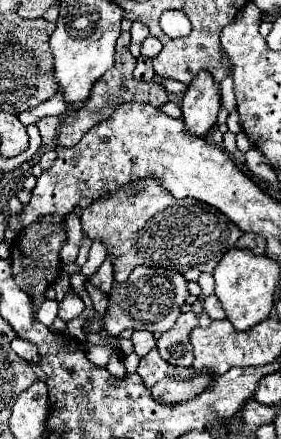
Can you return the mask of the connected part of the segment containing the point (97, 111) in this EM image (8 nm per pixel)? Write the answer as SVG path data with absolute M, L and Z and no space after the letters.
M121 32L119 40L117 40L117 54L115 54L115 66L111 70L107 70L107 74L103 74L103 78L99 78L99 82L95 82L89 100L75 112L63 118L61 126L59 126L59 136L57 136L57 146L63 148L73 148L87 130L91 130L95 124L105 122L113 110L121 104L127 102L139 102L139 104L151 104L155 108L159 108L161 104L167 102L167 92L155 84L155 82L135 82L133 80L133 68L135 68L135 56L129 52L129 42L131 42L131 34L129 32Z

